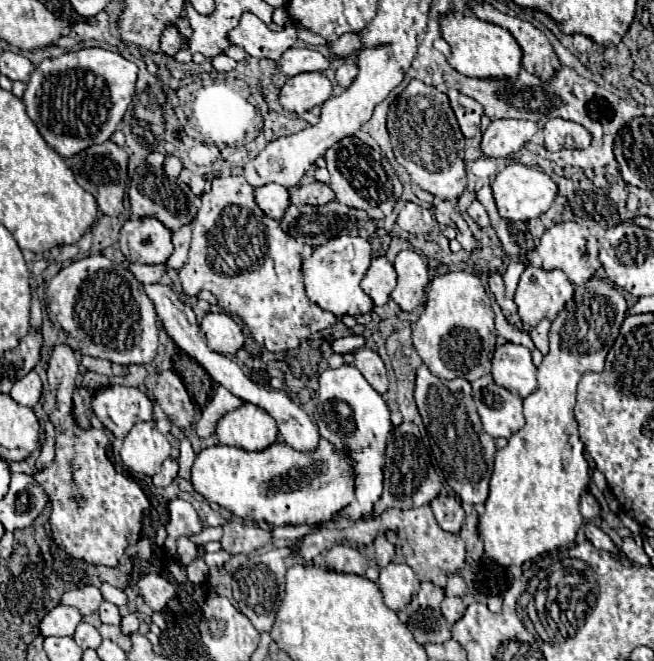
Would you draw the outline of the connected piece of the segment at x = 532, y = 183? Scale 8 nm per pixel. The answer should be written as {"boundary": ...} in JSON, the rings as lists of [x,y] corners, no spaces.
{"boundary":[[[521,163],[507,165],[495,177],[495,181],[491,183],[491,189],[493,189],[493,195],[495,195],[499,215],[503,219],[511,219],[511,221],[529,221],[529,219],[543,215],[551,207],[551,203],[557,195],[557,185],[553,183],[553,179],[547,173],[533,171],[531,167],[521,165]]]}

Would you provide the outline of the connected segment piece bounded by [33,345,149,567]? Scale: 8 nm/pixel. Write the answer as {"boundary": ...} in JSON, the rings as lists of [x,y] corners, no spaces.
{"boundary":[[[57,345],[47,365],[49,395],[45,397],[45,403],[43,403],[43,409],[55,427],[55,459],[43,471],[33,473],[33,479],[43,487],[43,491],[53,503],[53,511],[49,517],[53,541],[73,559],[79,559],[89,565],[115,567],[119,563],[119,557],[127,549],[127,545],[134,544],[137,539],[140,539],[141,517],[143,517],[143,511],[149,509],[149,501],[145,493],[141,491],[141,487],[131,477],[115,471],[113,463],[107,457],[109,439],[104,430],[93,427],[81,429],[73,421],[75,377],[77,377],[77,359],[73,355],[73,349],[69,345]]]}

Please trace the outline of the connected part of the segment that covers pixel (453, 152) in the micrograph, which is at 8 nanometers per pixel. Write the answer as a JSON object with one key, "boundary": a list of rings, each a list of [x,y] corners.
{"boundary":[[[419,79],[409,81],[409,85],[405,87],[403,93],[397,95],[397,99],[391,103],[389,113],[387,113],[387,131],[391,137],[391,147],[393,153],[399,161],[401,167],[405,167],[405,171],[411,175],[413,183],[419,185],[423,191],[439,197],[439,199],[457,199],[467,181],[465,181],[465,163],[463,163],[463,155],[465,155],[465,137],[457,125],[455,113],[449,105],[449,97],[435,89],[433,85],[427,85]]]}

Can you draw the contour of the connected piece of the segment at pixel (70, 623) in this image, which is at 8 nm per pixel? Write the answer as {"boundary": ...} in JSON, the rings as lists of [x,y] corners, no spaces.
{"boundary":[[[57,605],[55,609],[51,609],[39,623],[39,631],[43,637],[49,635],[73,635],[77,625],[81,623],[81,613],[75,607],[65,607],[65,605]]]}

